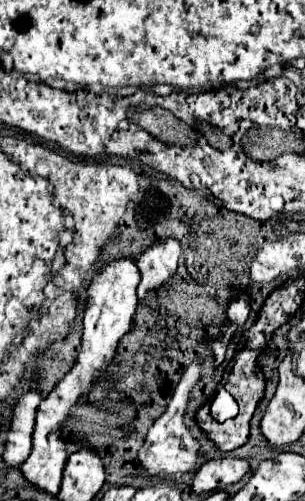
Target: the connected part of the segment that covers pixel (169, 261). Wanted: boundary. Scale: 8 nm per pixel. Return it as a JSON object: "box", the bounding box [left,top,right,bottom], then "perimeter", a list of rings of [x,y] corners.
{"box":[136,238,180,300],"perimeter":[[[174,238],[158,242],[156,246],[150,246],[150,250],[142,250],[140,258],[136,260],[140,268],[140,286],[138,286],[138,298],[142,300],[146,292],[156,290],[162,282],[170,280],[176,274],[180,256],[180,242]]]}

